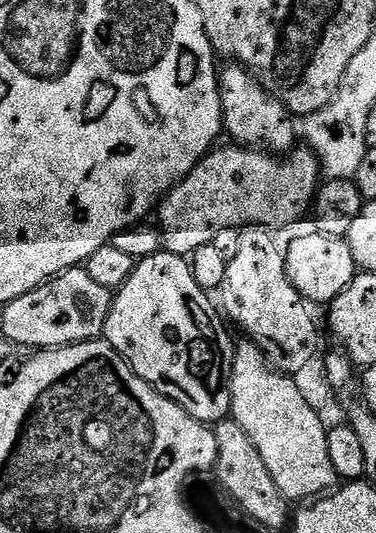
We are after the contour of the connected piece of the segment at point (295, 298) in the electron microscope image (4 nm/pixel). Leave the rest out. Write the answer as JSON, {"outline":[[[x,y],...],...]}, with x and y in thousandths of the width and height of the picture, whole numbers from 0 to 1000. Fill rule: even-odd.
{"outline":[[[665,424],[646,433],[646,443],[641,445],[641,469],[630,475],[630,482],[620,482],[609,488],[604,503],[598,505],[598,527],[593,529],[593,537],[588,540],[588,555],[593,553],[593,568],[588,561],[588,583],[596,593],[628,615],[630,612],[638,614],[641,619],[649,621],[654,634],[665,638],[665,642],[684,645],[694,655],[694,662],[710,674],[713,681],[721,683],[731,694],[745,696],[753,704],[771,704],[777,707],[793,705],[793,696],[806,696],[814,692],[816,687],[824,685],[827,679],[835,677],[838,672],[846,675],[851,672],[848,666],[848,606],[838,600],[838,591],[832,585],[830,570],[819,568],[814,557],[785,540],[779,527],[763,516],[763,480],[758,477],[755,465],[747,462],[742,463],[742,456],[737,450],[729,448],[723,435],[713,432],[707,426],[684,426],[684,424]]]}

